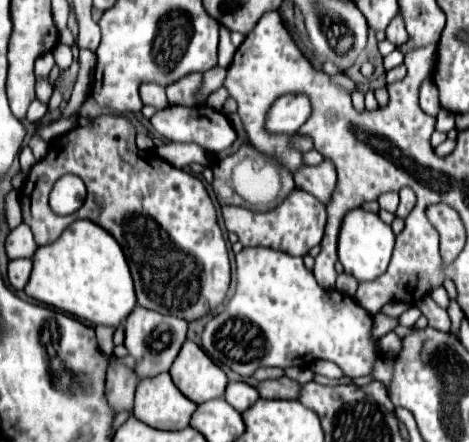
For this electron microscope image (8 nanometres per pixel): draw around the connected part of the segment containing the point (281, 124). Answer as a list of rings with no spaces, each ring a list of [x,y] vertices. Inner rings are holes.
[[[286,94],[280,96],[266,118],[266,128],[274,134],[292,134],[310,118],[312,106],[306,94]]]

